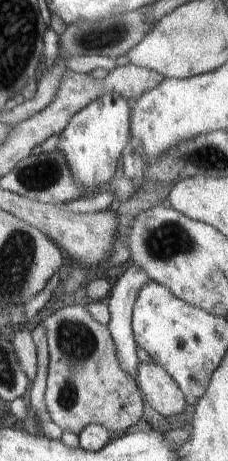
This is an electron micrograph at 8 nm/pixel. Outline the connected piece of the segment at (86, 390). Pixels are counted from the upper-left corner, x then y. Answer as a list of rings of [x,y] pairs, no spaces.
[[[85,301],[62,303],[42,324],[46,328],[50,359],[45,403],[54,424],[77,435],[89,424],[99,424],[115,437],[143,419],[143,394],[120,368],[107,325],[90,315]]]

